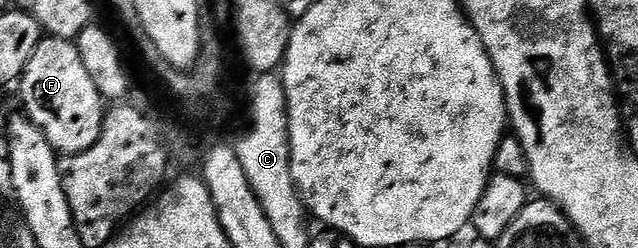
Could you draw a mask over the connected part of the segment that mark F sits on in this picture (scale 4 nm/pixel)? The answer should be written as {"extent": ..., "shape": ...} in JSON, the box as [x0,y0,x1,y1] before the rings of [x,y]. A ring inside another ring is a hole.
{"extent":[21,37,104,155],"shape":[[[43,37],[22,73],[21,86],[26,117],[42,129],[48,144],[59,155],[79,154],[96,144],[102,131],[104,99],[92,84],[92,76],[88,76],[88,68],[84,68],[84,60],[80,60],[77,45],[71,39]]]}

